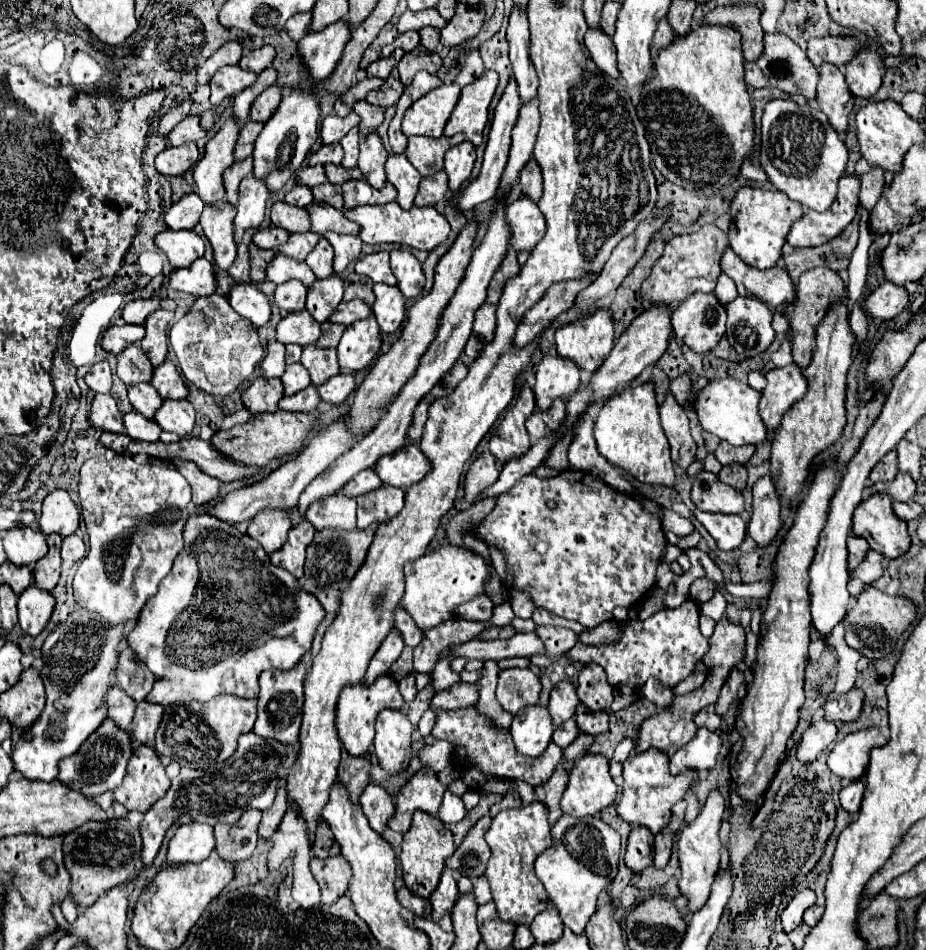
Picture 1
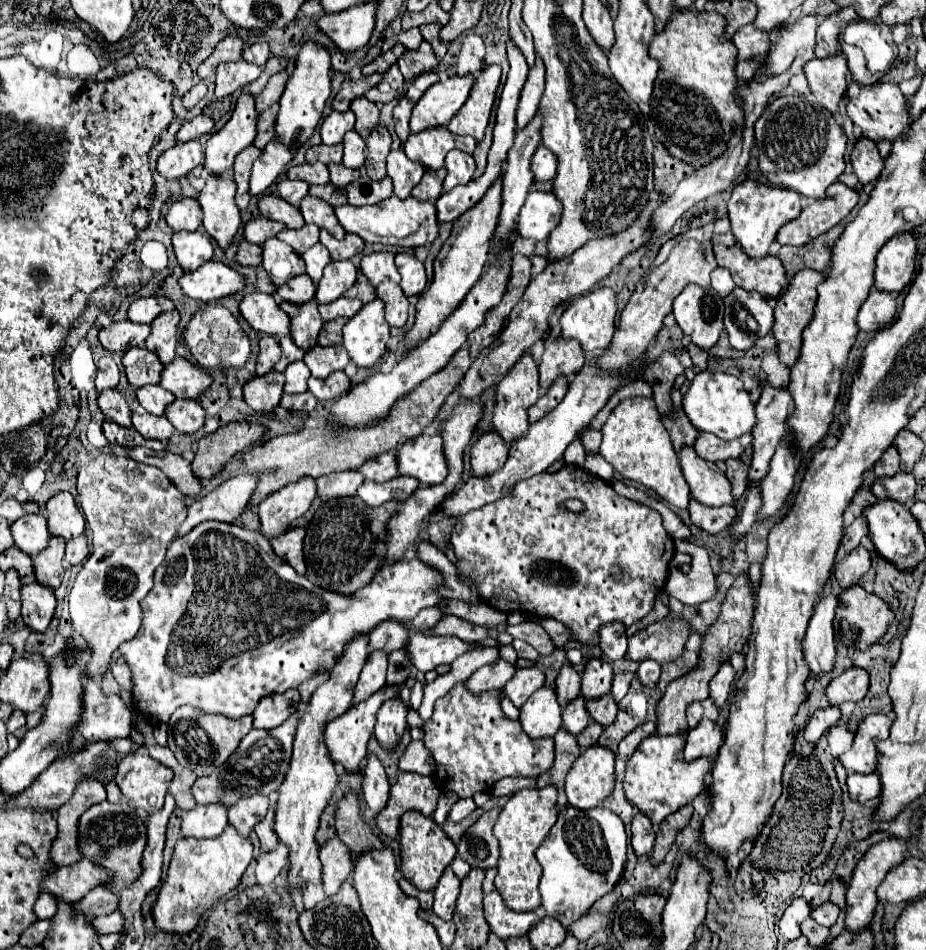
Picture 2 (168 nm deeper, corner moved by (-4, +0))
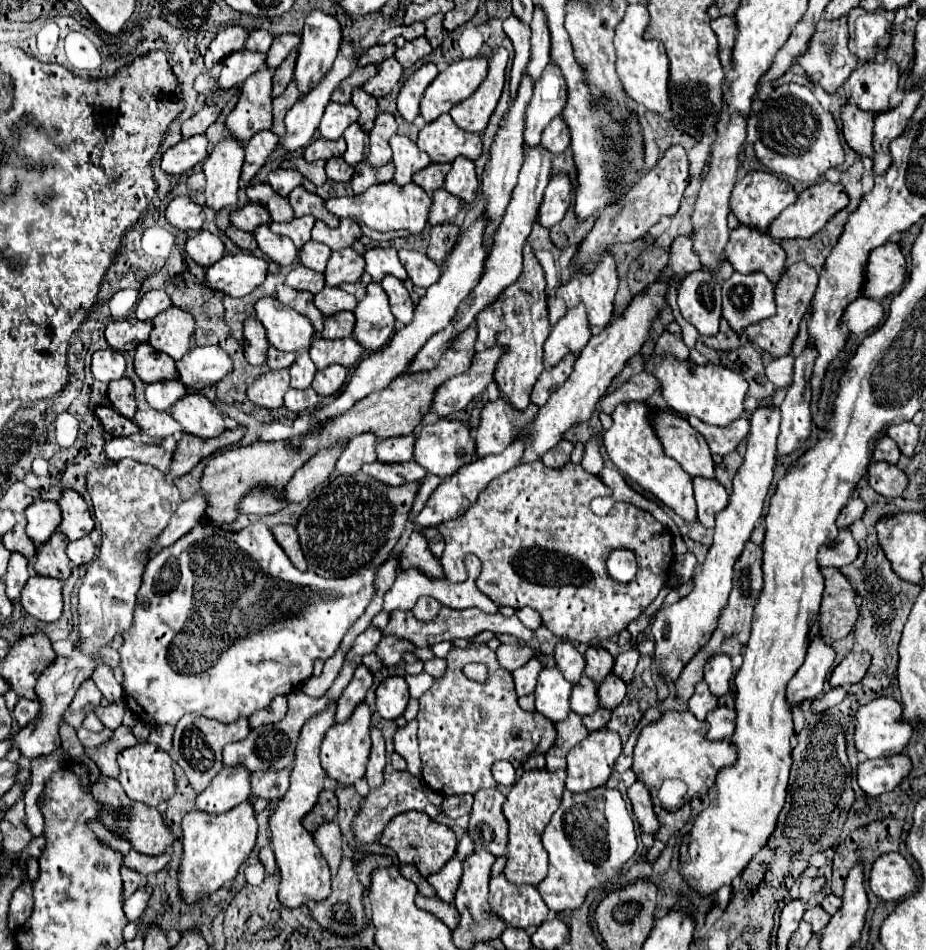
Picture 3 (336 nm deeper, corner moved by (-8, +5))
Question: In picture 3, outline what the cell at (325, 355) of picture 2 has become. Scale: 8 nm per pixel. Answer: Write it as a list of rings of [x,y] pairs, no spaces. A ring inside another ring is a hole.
[[[350,337],[350,339],[314,339],[310,345],[310,357],[314,361],[314,365],[318,369],[326,369],[334,363],[344,365],[344,367],[352,367],[360,361],[360,357],[364,355],[362,347]]]

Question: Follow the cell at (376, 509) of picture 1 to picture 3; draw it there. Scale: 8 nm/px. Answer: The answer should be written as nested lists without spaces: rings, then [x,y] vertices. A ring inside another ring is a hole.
[[[408,461],[408,463],[370,463],[362,467],[362,473],[366,473],[368,477],[382,481],[388,487],[398,487],[404,483],[418,483],[426,477],[424,467],[420,467],[416,461]]]

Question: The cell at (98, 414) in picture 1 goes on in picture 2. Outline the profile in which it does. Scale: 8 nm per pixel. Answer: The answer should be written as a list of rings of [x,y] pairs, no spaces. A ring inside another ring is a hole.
[[[110,388],[110,390],[102,390],[100,396],[98,396],[98,406],[100,410],[104,412],[104,416],[124,428],[130,428],[130,408],[128,408],[128,402],[124,398],[124,394],[116,388]]]

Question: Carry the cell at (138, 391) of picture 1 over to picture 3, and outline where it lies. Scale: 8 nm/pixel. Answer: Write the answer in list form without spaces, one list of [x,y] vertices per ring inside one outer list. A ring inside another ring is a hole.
[[[164,381],[146,385],[146,401],[152,409],[168,411],[182,395],[186,395],[186,387],[180,381]]]

